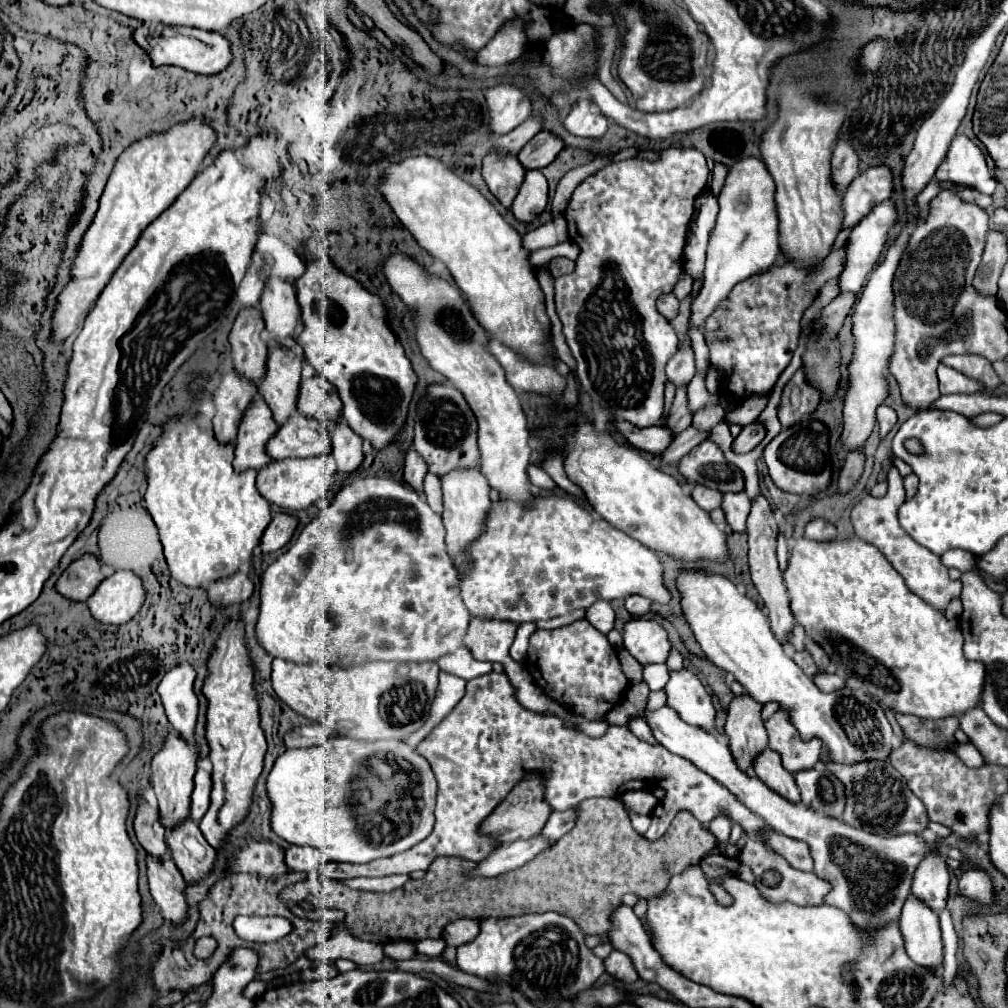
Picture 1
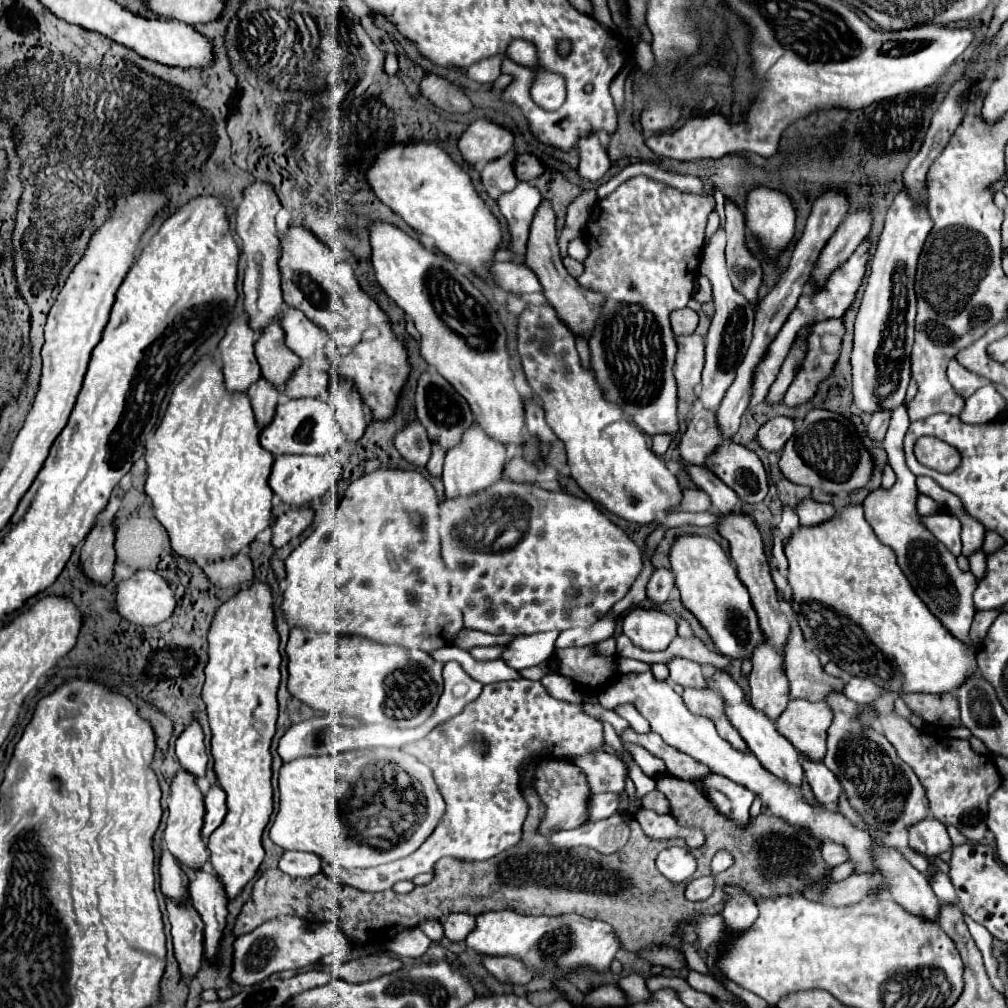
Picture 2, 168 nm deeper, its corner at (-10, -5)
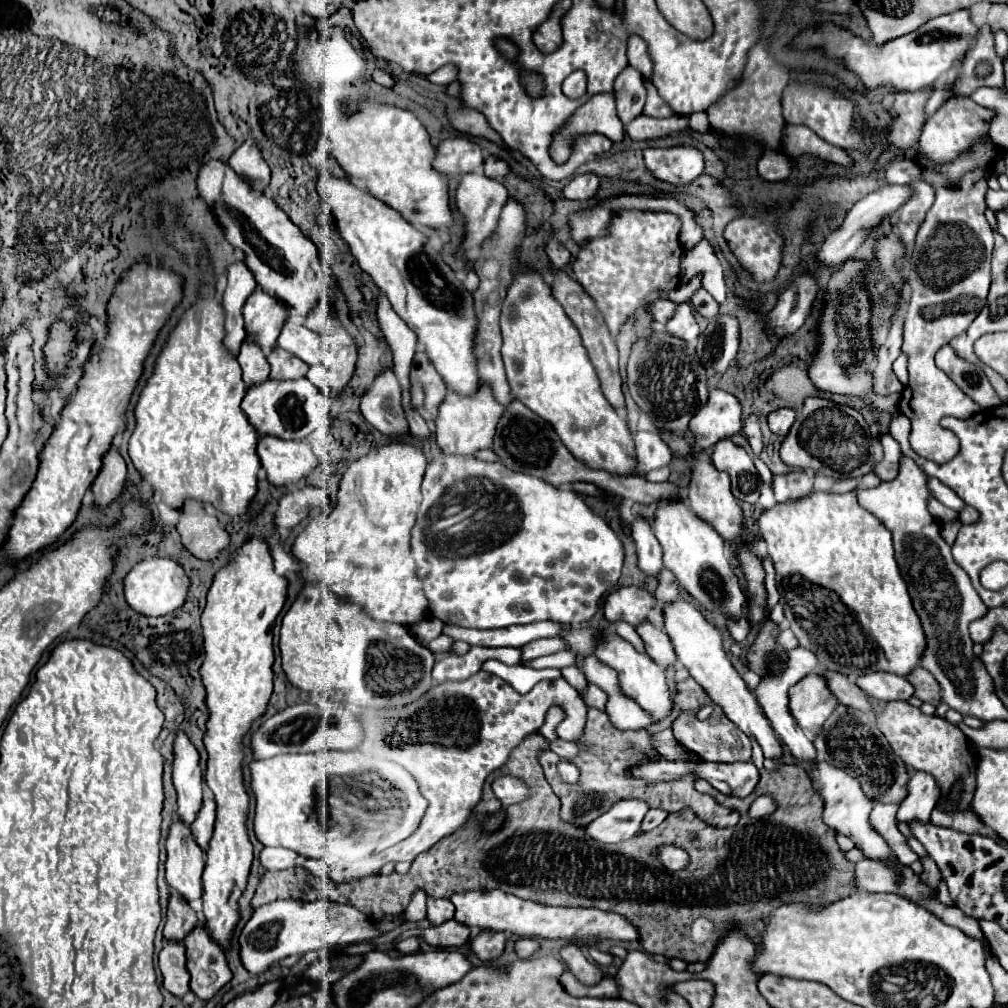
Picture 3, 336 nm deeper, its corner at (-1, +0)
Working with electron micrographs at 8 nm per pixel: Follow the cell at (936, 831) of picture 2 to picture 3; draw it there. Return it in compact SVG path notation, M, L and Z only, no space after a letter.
M908 769L908 773L910 773L910 781L908 781L910 791L906 801L900 805L896 817L906 825L910 825L912 821L920 821L926 825L930 823L930 813L940 797L938 785L936 781L932 781L928 773L920 773L912 769Z

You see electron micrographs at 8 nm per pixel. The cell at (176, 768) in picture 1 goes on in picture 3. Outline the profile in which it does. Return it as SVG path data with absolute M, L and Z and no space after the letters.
M174 819L166 837L166 881L186 901L202 895L204 851L196 845L190 827Z

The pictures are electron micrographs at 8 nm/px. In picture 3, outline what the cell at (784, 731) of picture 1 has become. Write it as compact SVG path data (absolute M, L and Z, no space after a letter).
M818 673L806 675L802 681L792 685L788 697L792 717L810 737L820 733L822 723L838 705L836 697L832 697L828 687L824 685L824 677L820 677Z

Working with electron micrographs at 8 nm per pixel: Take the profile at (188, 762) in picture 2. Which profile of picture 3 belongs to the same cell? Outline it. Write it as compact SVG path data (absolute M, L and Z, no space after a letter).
M176 733L172 781L178 793L178 817L190 825L202 805L202 771L198 767L198 751L186 733Z

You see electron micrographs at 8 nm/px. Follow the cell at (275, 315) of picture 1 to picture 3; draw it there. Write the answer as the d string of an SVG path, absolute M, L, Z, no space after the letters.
M288 319L278 335L278 345L286 351L290 351L292 355L296 355L298 359L302 359L308 365L318 363L318 353L320 353L320 337L318 333L306 329L304 325L294 323L292 319Z

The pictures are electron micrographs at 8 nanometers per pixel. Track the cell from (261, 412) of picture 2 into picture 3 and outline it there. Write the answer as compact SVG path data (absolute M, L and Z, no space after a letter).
M242 345L238 363L242 367L242 381L246 383L246 387L268 381L270 365L268 365L264 353L260 353L260 349L256 349L256 345Z

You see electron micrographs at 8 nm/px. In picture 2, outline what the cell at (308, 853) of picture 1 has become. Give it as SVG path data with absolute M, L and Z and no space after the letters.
M283 852L279 860L279 870L283 870L289 876L309 878L321 872L321 858L309 852Z

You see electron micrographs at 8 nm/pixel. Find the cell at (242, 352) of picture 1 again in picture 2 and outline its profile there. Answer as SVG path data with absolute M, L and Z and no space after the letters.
M253 182L247 186L243 200L237 208L235 218L235 232L241 238L241 248L245 254L245 280L243 280L243 292L245 292L245 312L249 314L251 328L261 334L261 330L279 316L283 296L281 296L281 272L277 266L279 258L279 236L275 228L275 216L281 210L281 202L275 194L273 184L267 182Z

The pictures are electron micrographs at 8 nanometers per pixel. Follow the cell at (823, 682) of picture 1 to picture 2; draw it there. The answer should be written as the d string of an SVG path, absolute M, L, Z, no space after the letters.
M851 678L843 690L843 694L849 700L855 700L857 704L871 704L875 698L879 698L881 694L885 694L887 690L871 680L863 680L863 678Z

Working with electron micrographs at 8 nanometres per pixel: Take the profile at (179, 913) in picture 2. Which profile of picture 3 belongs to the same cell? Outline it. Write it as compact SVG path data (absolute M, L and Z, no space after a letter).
M162 939L160 951L160 971L162 971L162 985L176 997L184 997L190 987L190 973L186 969L186 949L182 941Z

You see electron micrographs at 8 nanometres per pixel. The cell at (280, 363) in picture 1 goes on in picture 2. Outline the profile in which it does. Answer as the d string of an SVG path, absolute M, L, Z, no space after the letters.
M275 318L271 326L265 326L261 336L255 340L253 350L261 366L261 374L277 388L283 388L285 382L291 378L293 370L301 364L301 360L291 350L287 350L283 342L285 332L279 320L281 318Z

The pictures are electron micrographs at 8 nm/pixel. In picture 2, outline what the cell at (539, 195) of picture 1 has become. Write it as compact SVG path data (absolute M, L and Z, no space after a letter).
M547 200L539 206L535 220L531 224L531 234L529 234L529 244L527 244L527 266L537 274L541 286L543 286L543 296L545 300L557 310L559 318L581 338L589 340L595 330L595 320L599 306L605 304L605 296L597 294L593 290L585 290L563 266L559 246L557 246L557 230L555 230L555 214L553 208Z

